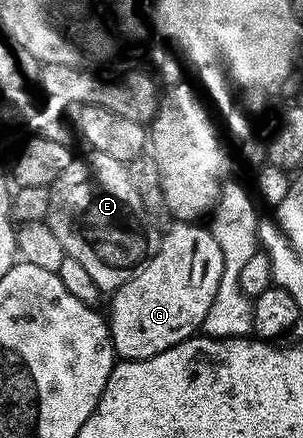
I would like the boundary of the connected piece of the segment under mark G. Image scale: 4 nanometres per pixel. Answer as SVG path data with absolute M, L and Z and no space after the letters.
M175 221L170 228L130 279L113 291L108 325L119 359L151 358L195 337L218 291L224 255L213 234L193 222Z

